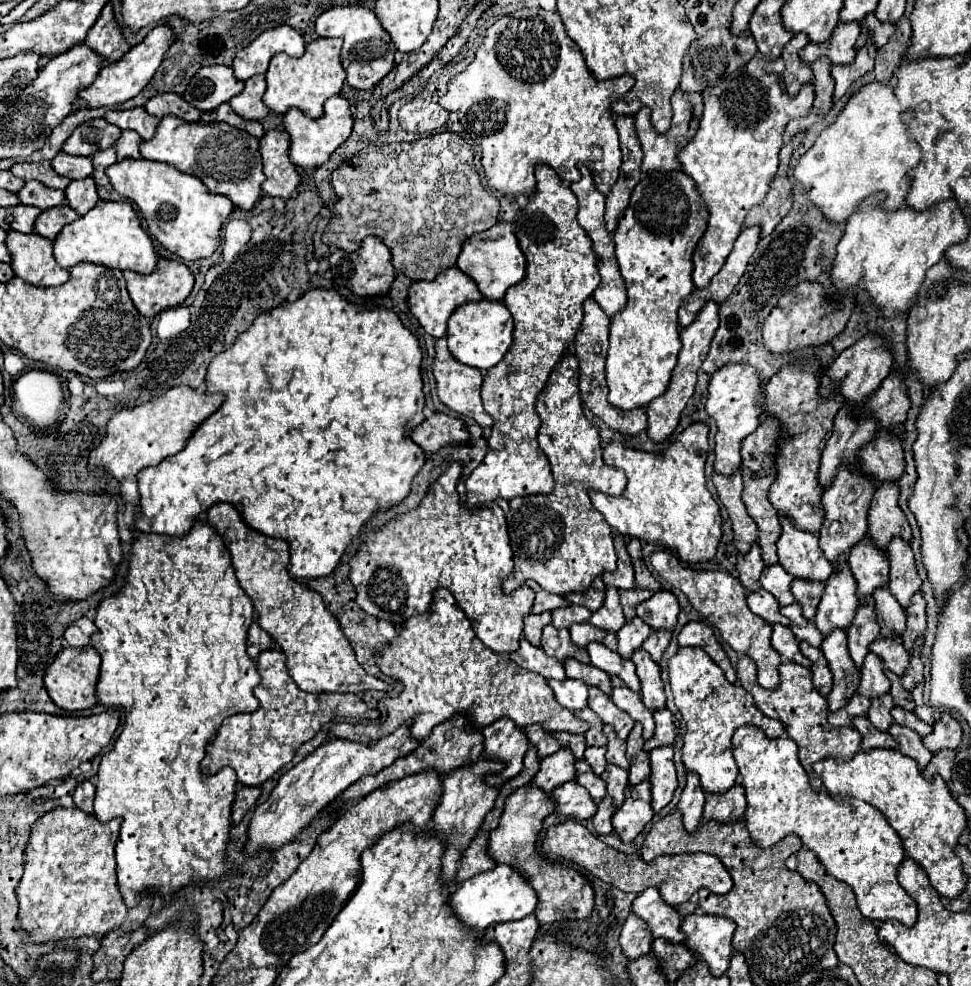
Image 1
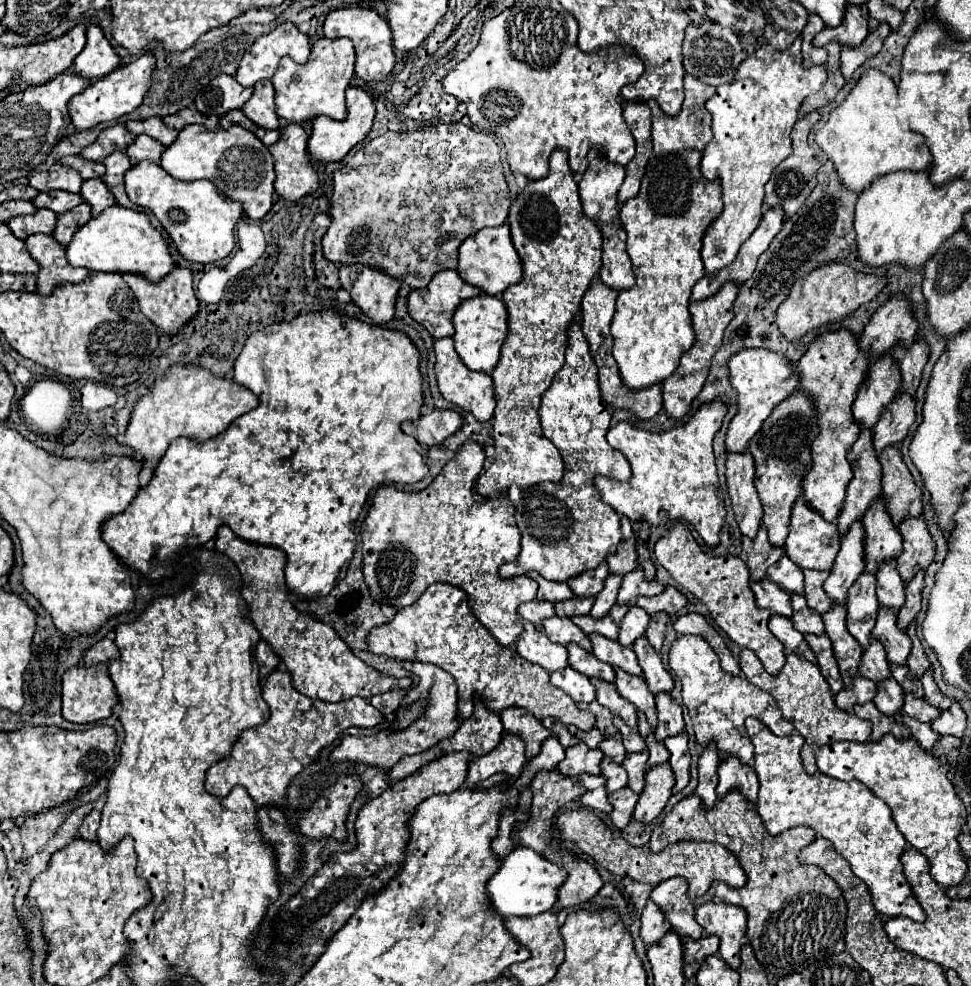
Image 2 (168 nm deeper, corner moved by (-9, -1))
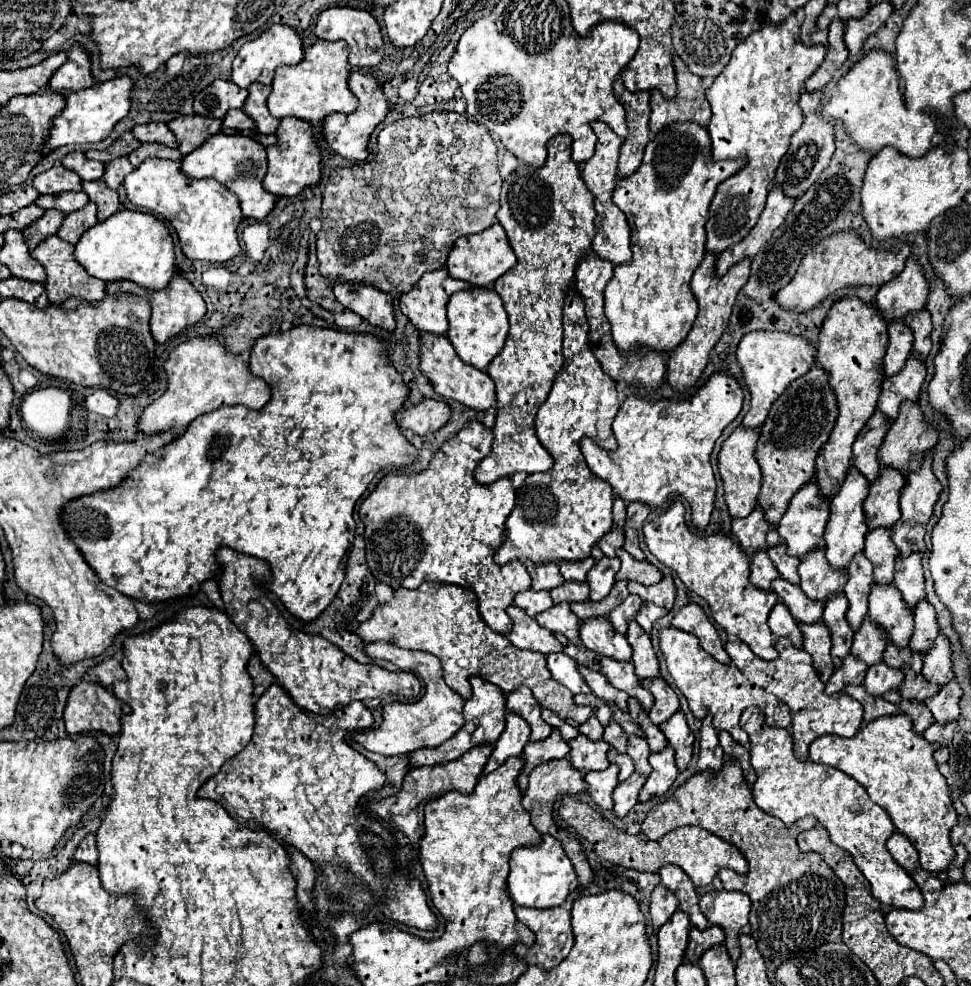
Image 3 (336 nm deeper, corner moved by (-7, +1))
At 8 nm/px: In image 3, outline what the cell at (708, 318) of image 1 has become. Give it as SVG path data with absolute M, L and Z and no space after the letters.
M705 255L705 259L701 261L701 265L697 267L695 275L693 275L693 281L691 281L691 291L693 291L693 297L697 299L697 305L699 305L699 313L697 313L697 319L693 323L693 329L689 331L687 339L675 349L669 353L669 361L667 361L667 381L669 385L677 391L677 393L683 393L687 389L691 389L697 379L701 377L707 361L709 361L709 351L715 347L715 343L719 341L719 337L723 335L725 327L727 327L727 321L729 321L729 315L731 315L731 307L735 303L735 297L739 293L739 289L747 283L747 277L749 277L749 265L751 261L741 261L737 265L733 265L723 277L717 277L715 275L715 259L713 255Z

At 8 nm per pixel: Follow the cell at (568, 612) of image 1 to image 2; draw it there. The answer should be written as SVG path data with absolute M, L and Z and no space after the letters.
M571 597L567 601L559 601L555 603L555 611L559 617L573 617L573 615L589 615L593 607L593 599L591 597Z

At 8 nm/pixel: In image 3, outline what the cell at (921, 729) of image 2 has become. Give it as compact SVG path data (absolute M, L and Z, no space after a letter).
M901 699L899 709L901 709L905 715L911 717L911 721L913 721L913 731L915 731L917 735L923 735L923 731L925 731L929 725L935 723L935 721L933 721L933 715L929 713L929 709L927 709L925 705L921 705L921 703L915 705L915 701L905 701L905 699Z

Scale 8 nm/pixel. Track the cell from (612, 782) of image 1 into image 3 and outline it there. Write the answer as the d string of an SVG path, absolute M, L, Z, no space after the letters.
M635 735L629 737L627 755L633 759L637 773L641 773L641 775L651 773L651 765L647 763L647 757L651 755L651 751L649 751L649 745L647 745L647 741L643 737L635 737Z

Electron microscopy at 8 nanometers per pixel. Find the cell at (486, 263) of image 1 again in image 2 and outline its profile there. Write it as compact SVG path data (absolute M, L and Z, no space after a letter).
M503 223L499 227L483 229L477 235L469 237L461 247L459 247L459 265L457 273L463 277L463 281L479 287L481 291L499 297L509 285L519 283L523 277L523 265L521 259L513 247L509 225Z

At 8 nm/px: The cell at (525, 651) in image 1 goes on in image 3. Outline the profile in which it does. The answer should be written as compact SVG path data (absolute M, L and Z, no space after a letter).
M511 605L507 609L507 615L513 619L513 629L511 633L507 635L507 639L519 647L519 649L529 649L529 651L537 651L537 653L543 653L543 655L549 655L549 653L559 653L563 651L563 645L555 639L555 635L537 625L535 619L527 617L521 609L517 609L515 605Z

